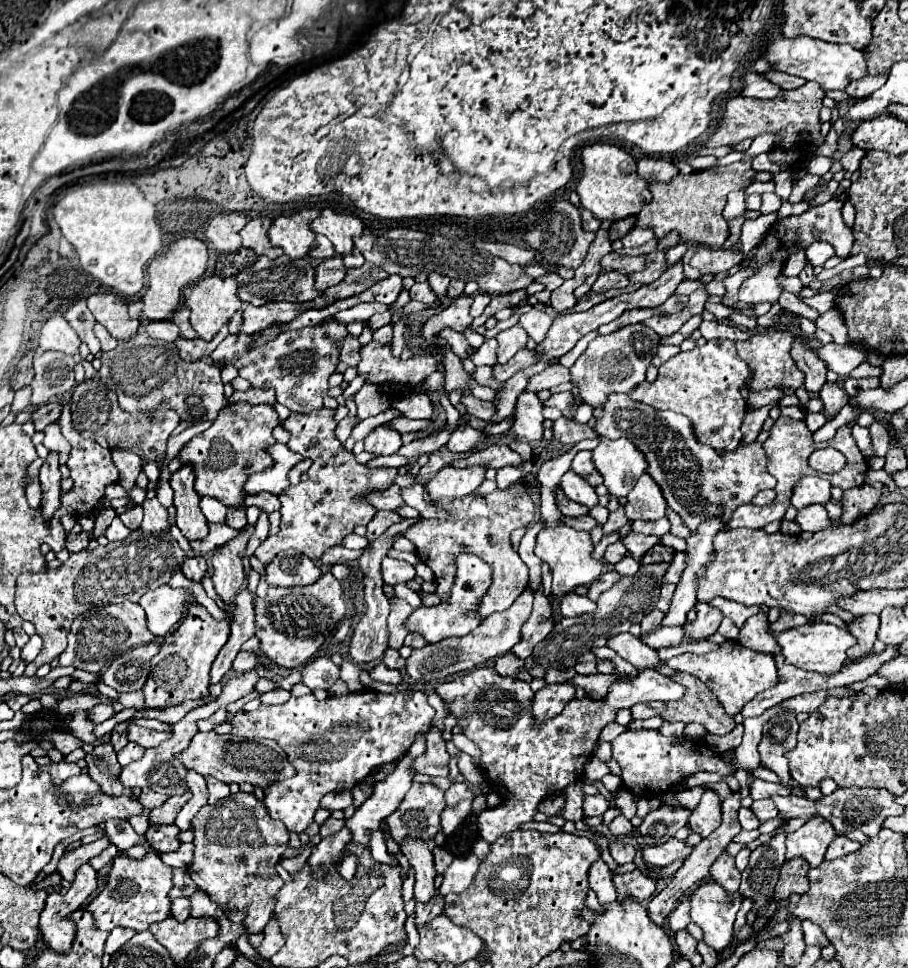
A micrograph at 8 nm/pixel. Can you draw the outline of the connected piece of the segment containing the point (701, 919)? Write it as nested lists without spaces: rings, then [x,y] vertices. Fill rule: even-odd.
[[[704,882],[686,894],[690,898],[690,918],[702,928],[704,942],[722,952],[734,936],[734,920],[742,896],[726,892],[718,882]]]

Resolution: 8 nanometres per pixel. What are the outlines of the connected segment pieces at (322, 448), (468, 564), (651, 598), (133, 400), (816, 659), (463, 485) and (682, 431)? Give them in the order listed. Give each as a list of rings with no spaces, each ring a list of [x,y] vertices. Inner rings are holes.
[[[320,408],[308,414],[292,412],[284,422],[284,430],[288,430],[290,440],[286,446],[290,450],[300,452],[304,458],[312,460],[308,474],[308,480],[300,482],[298,486],[288,486],[280,492],[280,514],[282,514],[282,526],[276,536],[268,536],[260,548],[254,552],[254,556],[268,564],[272,558],[282,550],[298,550],[300,554],[308,556],[310,560],[318,560],[324,550],[342,544],[342,538],[348,536],[354,526],[368,524],[374,516],[372,506],[356,502],[356,494],[364,494],[364,490],[384,490],[388,488],[394,478],[398,476],[396,468],[368,468],[356,462],[354,454],[348,452],[340,440],[334,434],[336,420],[334,410]]]
[[[468,552],[458,554],[456,556],[456,580],[454,580],[448,602],[440,602],[438,606],[432,606],[432,608],[426,608],[426,606],[418,608],[408,620],[410,632],[422,634],[428,644],[440,642],[440,640],[450,638],[450,636],[468,634],[470,630],[474,630],[484,620],[476,614],[476,608],[480,604],[480,598],[488,592],[490,584],[492,584],[492,568],[486,562],[482,562],[478,556],[468,554]],[[478,586],[480,586],[480,592],[478,592]]]
[[[670,562],[640,566],[640,570],[634,576],[620,578],[610,590],[600,594],[600,598],[596,602],[596,614],[562,618],[558,624],[554,624],[554,630],[548,634],[548,638],[542,640],[534,648],[534,652],[526,658],[526,670],[530,672],[530,676],[542,678],[548,668],[570,668],[570,666],[574,666],[574,662],[580,654],[590,652],[596,646],[604,646],[604,642],[608,640],[608,634],[628,632],[632,624],[640,624],[642,618],[650,610],[656,608],[668,566],[670,566]]]
[[[144,328],[138,330],[136,336],[132,336],[126,342],[118,342],[118,346],[110,352],[102,354],[102,368],[98,372],[100,380],[118,394],[118,402],[124,410],[136,412],[136,410],[150,410],[158,406],[160,402],[168,402],[172,408],[178,410],[182,416],[182,422],[190,420],[186,398],[196,394],[202,398],[202,406],[208,410],[204,420],[214,420],[218,412],[228,404],[224,398],[224,384],[220,380],[220,368],[210,366],[202,360],[186,362],[178,356],[176,344],[170,342],[156,342],[144,334]]]
[[[810,622],[798,628],[790,628],[784,632],[772,632],[770,634],[776,638],[778,646],[782,648],[786,662],[792,663],[802,670],[818,672],[818,674],[834,674],[844,666],[846,662],[846,650],[856,644],[856,638],[848,634],[848,630],[838,628],[834,624],[824,624],[824,622]]]
[[[444,466],[438,474],[428,480],[428,492],[432,500],[436,498],[462,498],[472,492],[484,482],[488,466],[468,466],[468,468],[454,468]]]
[[[610,394],[608,406],[604,404],[602,412],[604,414],[598,418],[594,430],[606,438],[628,438],[634,446],[638,446],[638,450],[646,456],[648,472],[662,488],[668,506],[680,514],[692,532],[702,520],[720,512],[724,512],[726,522],[736,506],[750,504],[756,492],[776,486],[776,478],[766,472],[766,454],[758,442],[740,444],[734,454],[720,456],[710,446],[696,442],[692,436],[692,422],[684,414],[668,410],[660,412],[648,404],[630,400],[628,394]],[[614,418],[618,418],[620,424],[610,424],[616,422]],[[720,506],[724,508],[720,510]]]

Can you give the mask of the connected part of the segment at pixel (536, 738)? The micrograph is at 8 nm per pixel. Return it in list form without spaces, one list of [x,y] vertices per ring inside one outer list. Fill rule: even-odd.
[[[480,666],[450,682],[440,682],[436,684],[436,692],[458,718],[458,726],[464,734],[482,750],[482,770],[486,772],[492,788],[506,798],[500,806],[488,808],[486,816],[476,818],[480,836],[492,844],[496,838],[516,830],[520,824],[532,822],[542,798],[562,792],[570,782],[578,780],[584,764],[594,754],[602,728],[614,722],[618,710],[640,702],[676,700],[684,694],[684,686],[656,670],[644,670],[634,680],[616,682],[604,698],[584,696],[570,700],[564,712],[548,722],[536,722],[530,714],[530,684],[502,678],[492,666]]]

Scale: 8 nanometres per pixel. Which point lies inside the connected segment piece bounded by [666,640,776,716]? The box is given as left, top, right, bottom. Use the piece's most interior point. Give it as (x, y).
(734, 674)

